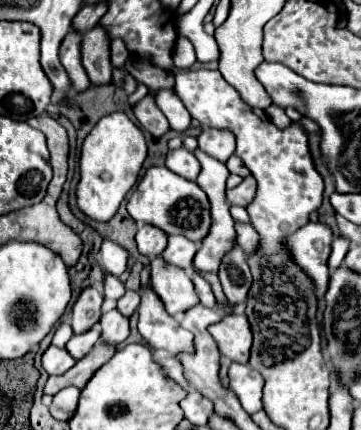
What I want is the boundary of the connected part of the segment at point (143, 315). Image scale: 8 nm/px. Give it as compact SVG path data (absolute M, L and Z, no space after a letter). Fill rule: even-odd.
M151 285L141 291L141 305L137 311L139 333L153 349L165 349L175 357L193 353L193 335L165 313L161 299L153 293Z

